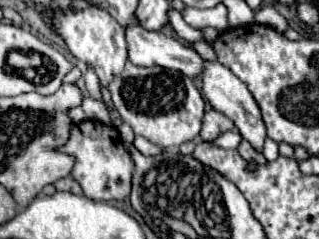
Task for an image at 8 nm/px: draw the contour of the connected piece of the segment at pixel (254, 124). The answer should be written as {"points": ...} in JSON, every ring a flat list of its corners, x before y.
{"points":[[206,61,204,75,202,75,202,91,204,91,204,97,210,101,210,105,216,111,230,117,234,121,234,125,238,127,240,135,244,139,248,139,250,145,258,153,262,153,264,141,266,141,266,125,262,125,262,113,258,113,258,103,254,101,254,97,250,97,250,91,246,89,246,85,242,85,242,81,238,81,238,77,234,77,234,73,230,73,230,69,220,65,218,61,214,61,214,63]]}

